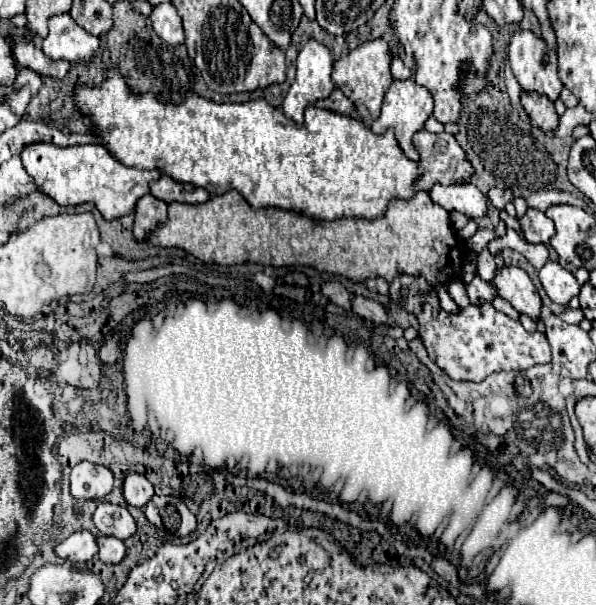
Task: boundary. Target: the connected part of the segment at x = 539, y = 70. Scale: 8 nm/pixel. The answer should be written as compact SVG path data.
M524 28L516 30L508 42L508 62L510 62L510 68L512 68L512 72L524 92L544 94L552 102L558 100L564 86L562 86L558 72L556 72L556 68L558 68L556 50L552 50L540 36L536 36L532 30L524 30Z

